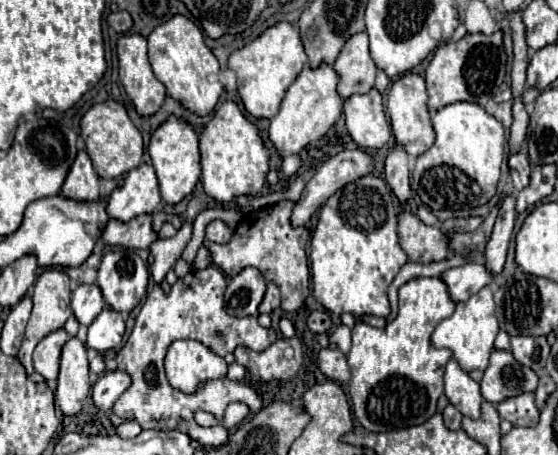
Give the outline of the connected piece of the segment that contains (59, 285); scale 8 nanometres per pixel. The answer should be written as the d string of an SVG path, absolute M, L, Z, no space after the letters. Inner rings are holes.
M44 268L42 274L38 276L36 284L34 284L34 292L32 292L32 300L34 300L34 310L30 316L30 322L26 326L26 336L22 342L22 348L18 352L18 360L22 360L22 366L26 368L28 374L34 372L32 368L32 352L36 348L36 344L50 332L58 330L64 326L64 322L68 320L68 316L72 314L70 308L70 278L66 272L62 272L60 268Z

